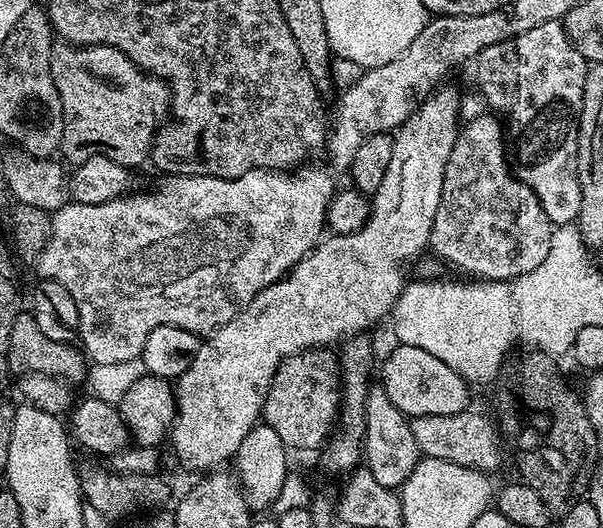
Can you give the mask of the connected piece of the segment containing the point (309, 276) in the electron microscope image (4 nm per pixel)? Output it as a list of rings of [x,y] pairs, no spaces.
[[[446,86],[426,95],[403,125],[394,131],[393,157],[381,179],[381,188],[377,188],[370,199],[371,215],[367,221],[351,234],[324,237],[285,277],[257,292],[257,296],[253,296],[253,300],[249,300],[246,308],[237,312],[233,320],[218,326],[200,341],[193,364],[189,364],[177,379],[177,413],[169,435],[169,443],[185,465],[207,472],[234,459],[237,448],[241,448],[241,440],[245,440],[260,421],[273,376],[286,358],[302,350],[331,348],[348,336],[362,335],[394,311],[395,301],[405,285],[403,265],[414,263],[428,249],[431,241],[437,204],[441,204],[445,164],[449,164],[449,152],[453,152],[461,129],[459,94],[453,87]]]

